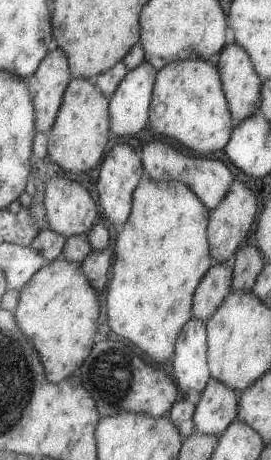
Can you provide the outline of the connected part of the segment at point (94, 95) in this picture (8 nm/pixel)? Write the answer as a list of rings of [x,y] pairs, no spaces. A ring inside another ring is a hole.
[[[72,77],[54,125],[47,132],[48,153],[52,162],[75,174],[89,172],[97,167],[101,155],[105,153],[110,134],[110,97],[104,95],[91,79]]]

